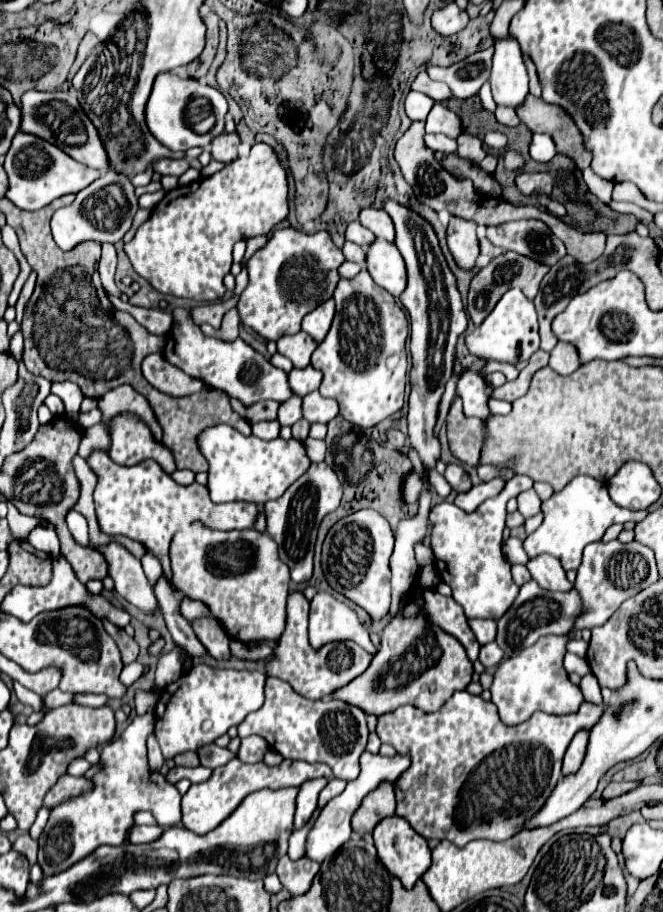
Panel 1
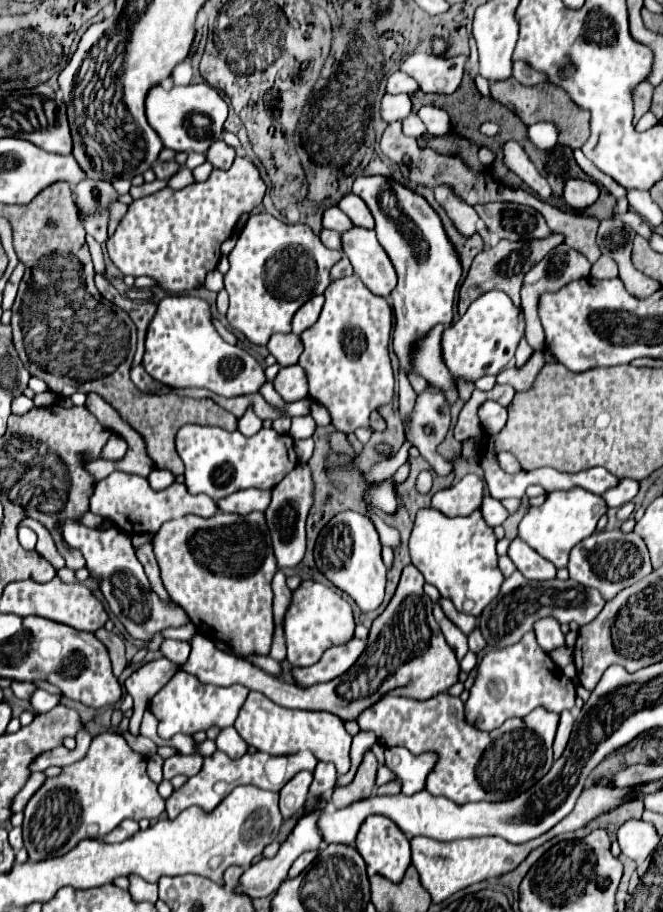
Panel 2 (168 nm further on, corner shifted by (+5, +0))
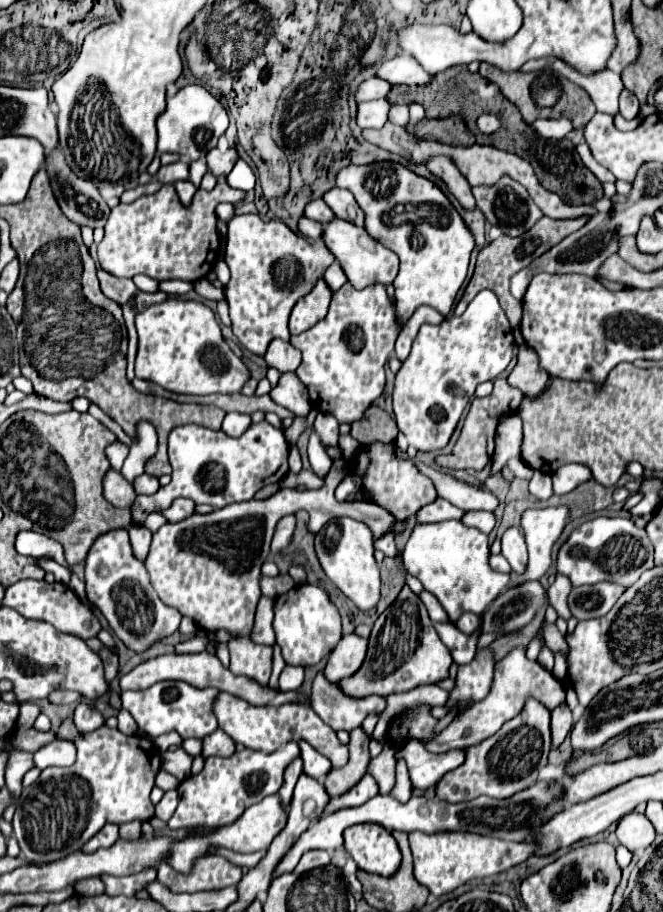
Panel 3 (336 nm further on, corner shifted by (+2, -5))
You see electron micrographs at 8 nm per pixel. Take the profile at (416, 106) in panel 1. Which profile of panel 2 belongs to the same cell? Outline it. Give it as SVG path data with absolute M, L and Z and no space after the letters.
M385 95L381 97L381 119L391 123L391 121L401 121L411 113L411 99L409 95Z

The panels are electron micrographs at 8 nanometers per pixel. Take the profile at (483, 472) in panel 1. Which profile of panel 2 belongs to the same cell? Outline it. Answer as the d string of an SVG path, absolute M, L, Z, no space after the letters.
M501 451L501 453L497 455L497 459L499 459L499 465L501 465L501 469L503 469L505 473L519 473L519 471L521 471L519 461L517 461L511 453Z

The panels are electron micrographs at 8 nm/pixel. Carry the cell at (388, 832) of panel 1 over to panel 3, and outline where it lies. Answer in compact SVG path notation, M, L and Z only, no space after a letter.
M356 824L344 834L346 850L352 854L360 870L394 876L402 864L400 848L394 836L378 824Z

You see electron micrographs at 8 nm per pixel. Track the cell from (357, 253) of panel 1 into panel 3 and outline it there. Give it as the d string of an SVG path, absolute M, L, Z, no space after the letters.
M302 218L300 220L300 232L304 236L312 238L312 240L320 240L320 236L324 234L324 226L318 224L318 222L314 222L314 220L310 220L310 218Z

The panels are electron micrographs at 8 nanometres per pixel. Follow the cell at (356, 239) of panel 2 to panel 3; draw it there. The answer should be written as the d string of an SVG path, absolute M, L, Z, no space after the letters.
M336 218L334 222L326 224L322 240L326 242L328 250L336 256L336 260L340 262L342 270L346 272L346 276L354 288L362 290L362 288L372 286L372 284L390 286L394 282L394 278L398 274L398 256L392 250L384 248L374 238L370 238L370 234L364 228L358 228L352 222Z

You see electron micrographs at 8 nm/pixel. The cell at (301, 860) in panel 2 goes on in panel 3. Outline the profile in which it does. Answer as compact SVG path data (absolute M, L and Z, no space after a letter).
M308 850L308 852L300 858L294 874L304 874L306 870L314 870L314 868L318 868L318 866L326 866L328 862L330 862L328 852L324 852L324 850Z

